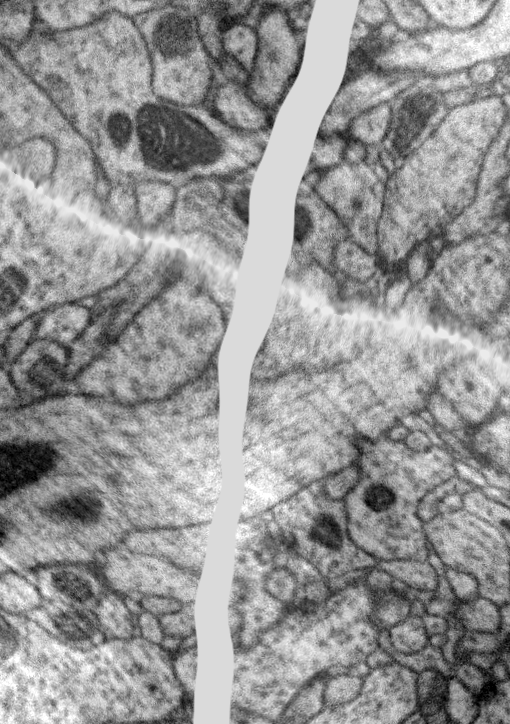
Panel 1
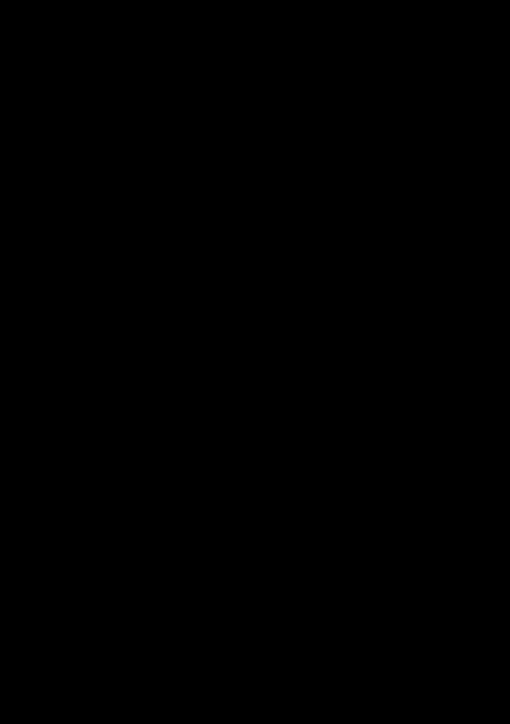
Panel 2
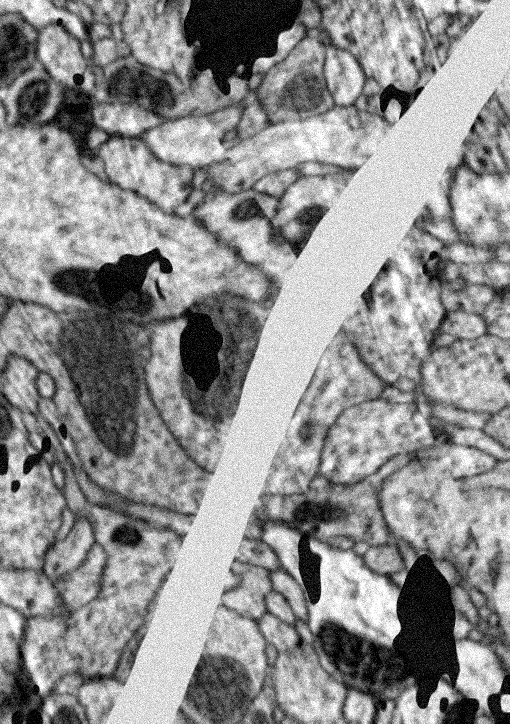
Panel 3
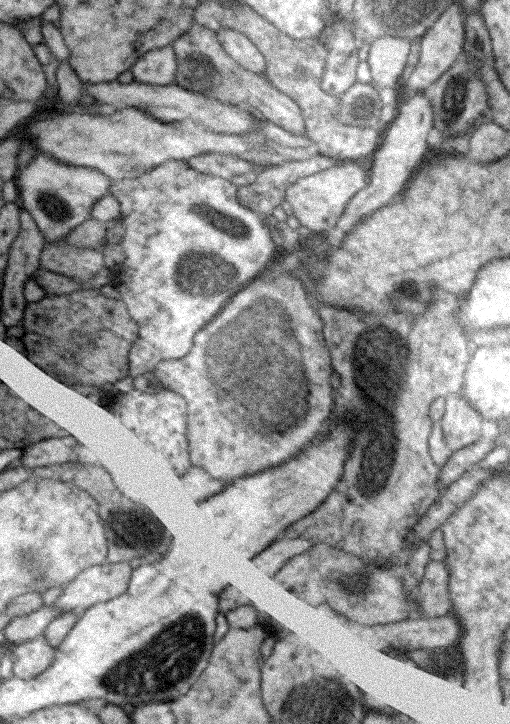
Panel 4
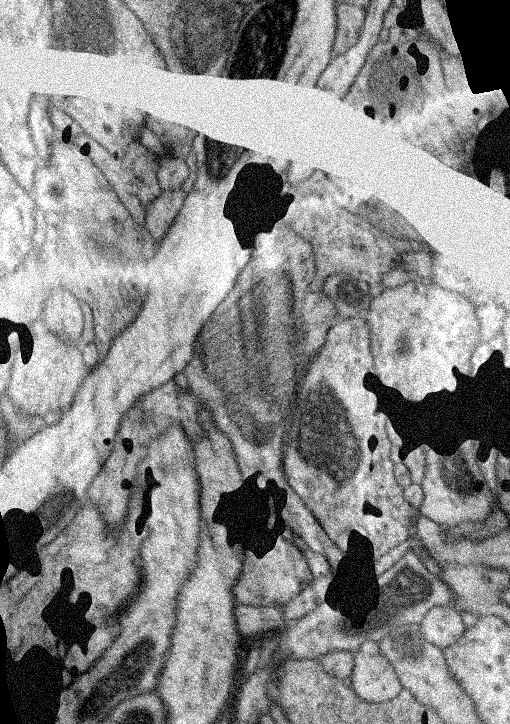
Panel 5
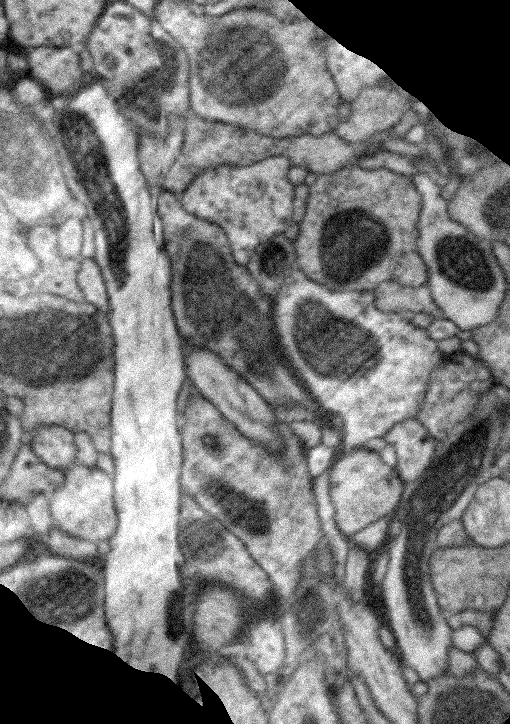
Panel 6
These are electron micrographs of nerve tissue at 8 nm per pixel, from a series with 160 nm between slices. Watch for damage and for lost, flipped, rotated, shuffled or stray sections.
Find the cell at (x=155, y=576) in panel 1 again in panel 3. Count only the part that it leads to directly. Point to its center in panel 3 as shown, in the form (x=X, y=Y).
(x=346, y=138)

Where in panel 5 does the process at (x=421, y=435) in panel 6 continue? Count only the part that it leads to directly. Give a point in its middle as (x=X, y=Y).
(x=256, y=346)

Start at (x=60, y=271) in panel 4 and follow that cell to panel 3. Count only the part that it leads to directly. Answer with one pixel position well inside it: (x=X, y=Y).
(x=472, y=301)

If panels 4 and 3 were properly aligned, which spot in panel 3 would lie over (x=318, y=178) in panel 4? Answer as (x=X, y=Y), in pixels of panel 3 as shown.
(x=160, y=156)

